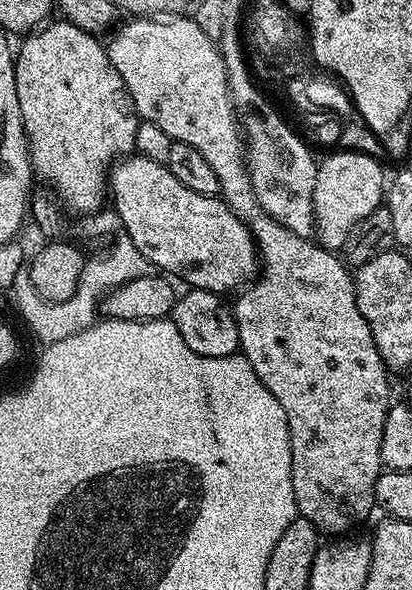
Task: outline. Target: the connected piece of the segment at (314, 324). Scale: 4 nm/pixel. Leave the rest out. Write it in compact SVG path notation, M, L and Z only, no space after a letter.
M174 17L127 18L125 20L127 23L119 22L113 28L112 34L109 36L111 39L107 38L104 46L108 57L112 61L112 65L116 69L116 73L120 73L120 77L128 89L130 99L134 103L134 112L138 114L139 120L146 120L151 122L152 125L156 125L175 143L192 145L192 149L200 149L200 153L204 153L204 161L208 161L208 165L212 165L212 169L216 169L216 181L220 181L222 186L220 192L222 202L227 203L231 207L236 213L236 217L242 219L247 227L250 228L251 234L254 235L260 260L260 274L253 282L237 292L236 298L238 300L233 300L232 303L234 320L238 330L238 346L241 354L245 355L246 360L252 365L256 377L260 377L260 381L266 386L268 393L272 393L272 397L276 397L276 401L280 401L280 409L284 409L284 417L288 421L290 448L292 449L292 493L296 497L299 516L307 519L318 532L326 534L327 531L330 534L327 536L338 537L343 533L349 532L346 531L349 527L354 527L357 523L364 522L369 517L370 510L375 510L376 507L374 502L376 481L384 470L382 458L380 457L380 437L384 437L384 417L388 417L392 406L390 379L386 376L388 374L386 361L376 349L376 341L372 337L372 329L368 329L368 320L362 316L360 309L356 305L356 289L354 288L354 276L351 268L335 252L329 251L327 247L304 237L296 237L296 233L292 233L284 225L280 225L275 219L268 217L268 213L264 213L262 207L256 201L256 193L253 192L252 181L249 180L249 173L244 158L244 134L243 128L240 126L240 115L230 99L229 87L226 84L224 61L217 42L210 39L208 33L204 33L204 29L200 29L200 25L196 25L196 21L192 17L186 17L186 19L170 18Z

